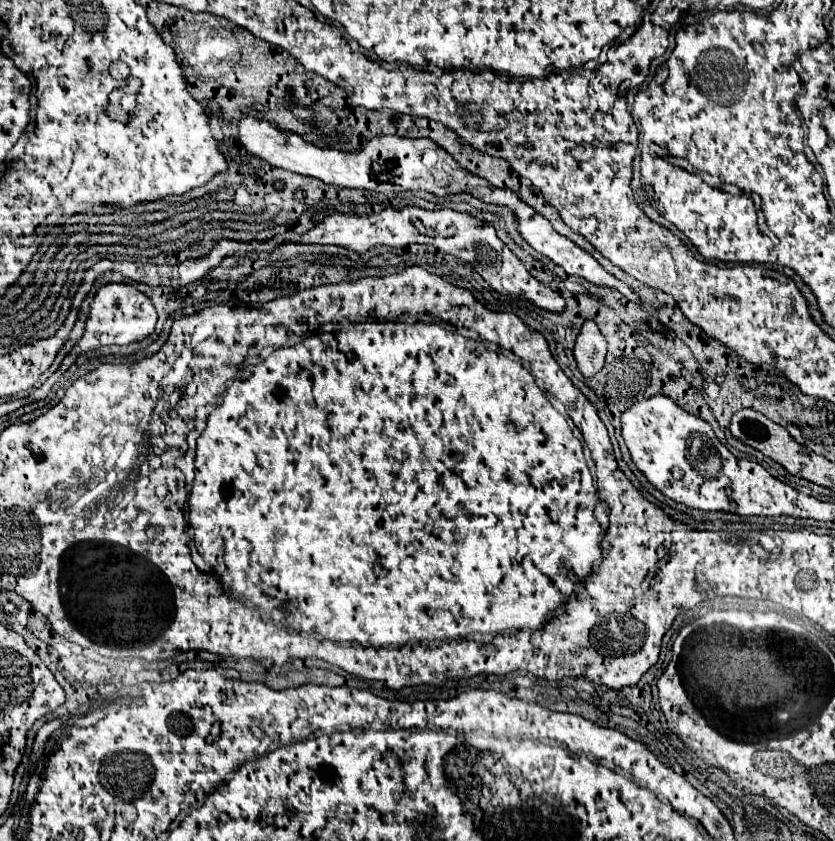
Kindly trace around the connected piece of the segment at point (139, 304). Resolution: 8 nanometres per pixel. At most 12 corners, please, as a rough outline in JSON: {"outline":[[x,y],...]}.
{"outline":[[127,283],[97,289],[83,337],[63,359],[155,331],[151,299]]}

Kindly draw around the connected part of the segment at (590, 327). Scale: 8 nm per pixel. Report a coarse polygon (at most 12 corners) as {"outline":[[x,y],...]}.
{"outline":[[585,321],[573,349],[579,371],[597,375],[607,341],[595,321]]}

